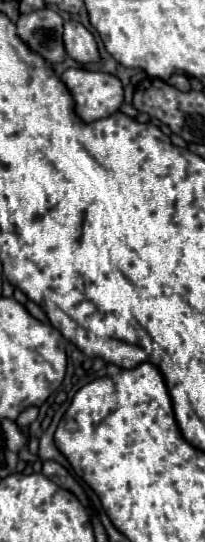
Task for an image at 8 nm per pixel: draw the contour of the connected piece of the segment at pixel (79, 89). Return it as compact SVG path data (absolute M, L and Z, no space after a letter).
M67 68L61 76L75 98L75 110L83 122L107 118L123 104L121 80L107 72Z

